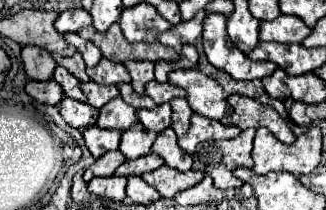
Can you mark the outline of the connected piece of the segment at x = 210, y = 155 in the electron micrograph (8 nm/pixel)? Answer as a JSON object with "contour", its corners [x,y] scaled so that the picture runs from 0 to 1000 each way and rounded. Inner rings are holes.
{"contour":[[[752,614],[715,662],[617,681],[592,729],[592,795],[635,824],[672,900],[739,890],[745,871],[715,833],[727,795],[776,795],[770,700],[782,614]]]}

